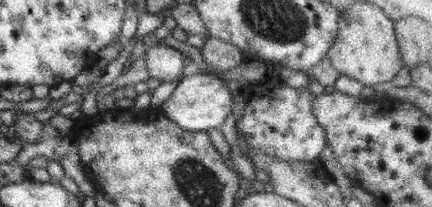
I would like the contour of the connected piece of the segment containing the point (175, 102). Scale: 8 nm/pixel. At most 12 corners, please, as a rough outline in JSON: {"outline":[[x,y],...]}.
{"outline":[[183,77],[161,108],[188,131],[232,115],[222,77]]}

